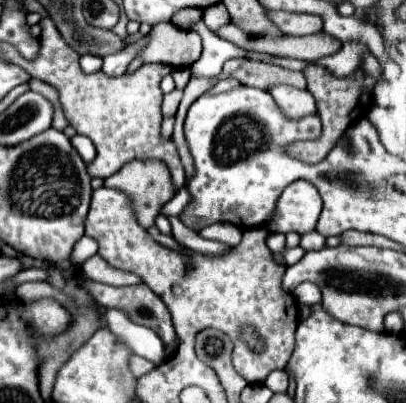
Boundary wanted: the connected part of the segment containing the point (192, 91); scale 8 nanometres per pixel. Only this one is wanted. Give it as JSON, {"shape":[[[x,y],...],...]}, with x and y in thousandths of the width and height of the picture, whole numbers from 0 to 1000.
{"shape":[[[495,191],[495,196],[470,196],[466,211],[456,216],[456,236],[441,256],[441,275],[436,275],[436,355],[441,370],[456,365],[456,335],[451,335],[451,300],[456,300],[456,280],[466,270],[466,261],[495,241],[505,226],[515,226],[525,211],[534,206],[534,191]]]}

